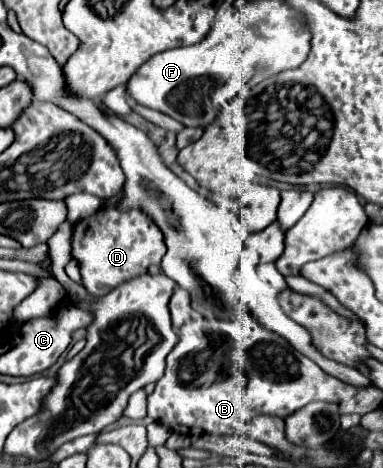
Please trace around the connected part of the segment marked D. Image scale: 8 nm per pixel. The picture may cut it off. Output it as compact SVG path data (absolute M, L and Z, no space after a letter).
M122 190L116 196L102 200L102 206L92 216L74 224L72 258L80 266L82 276L80 284L92 296L104 296L122 282L146 274L148 266L158 264L166 254L164 234L154 224L154 220L136 208L120 212L118 208L120 198Z

